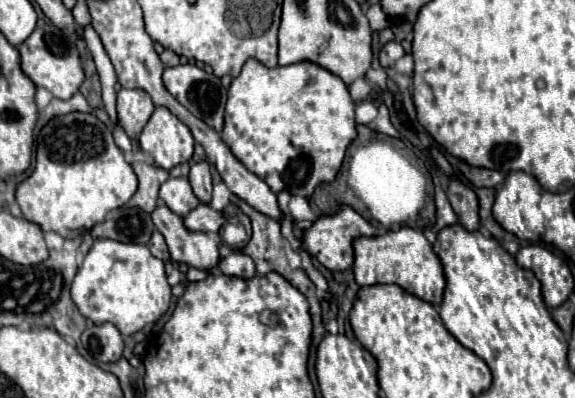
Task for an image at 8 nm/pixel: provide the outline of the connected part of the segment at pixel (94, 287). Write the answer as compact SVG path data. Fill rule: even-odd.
M95 239L75 275L71 299L79 313L95 325L113 323L121 335L133 335L145 325L155 323L169 309L171 287L165 277L163 261L157 261L147 245Z

